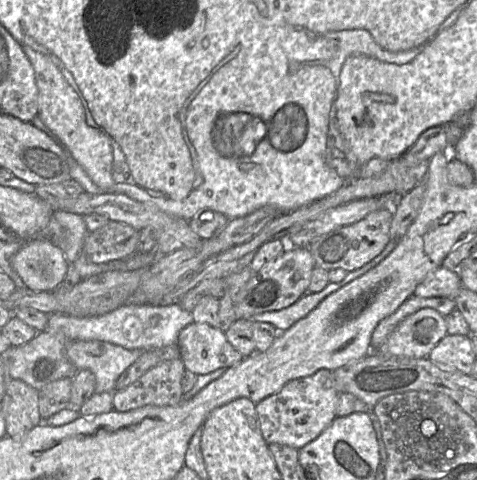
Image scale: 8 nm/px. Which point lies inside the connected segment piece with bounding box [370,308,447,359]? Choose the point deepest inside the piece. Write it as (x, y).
(415, 336)

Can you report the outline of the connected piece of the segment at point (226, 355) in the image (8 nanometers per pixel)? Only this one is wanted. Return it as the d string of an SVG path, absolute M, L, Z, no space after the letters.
M192 322L183 328L178 334L176 346L179 349L180 360L183 362L185 369L197 376L221 368L228 369L244 359L227 341L223 332L205 323Z

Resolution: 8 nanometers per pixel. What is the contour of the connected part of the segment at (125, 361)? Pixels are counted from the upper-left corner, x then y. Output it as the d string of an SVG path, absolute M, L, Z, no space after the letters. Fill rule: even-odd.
M98 340L69 341L66 347L66 354L70 362L77 370L90 370L96 378L95 393L112 392L115 390L115 384L119 376L133 364L147 350L128 350L121 346Z

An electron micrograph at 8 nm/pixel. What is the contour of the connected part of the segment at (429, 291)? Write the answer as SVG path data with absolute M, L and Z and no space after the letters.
M441 266L430 273L416 287L414 295L421 298L455 298L461 288L461 279L458 270L451 270Z

